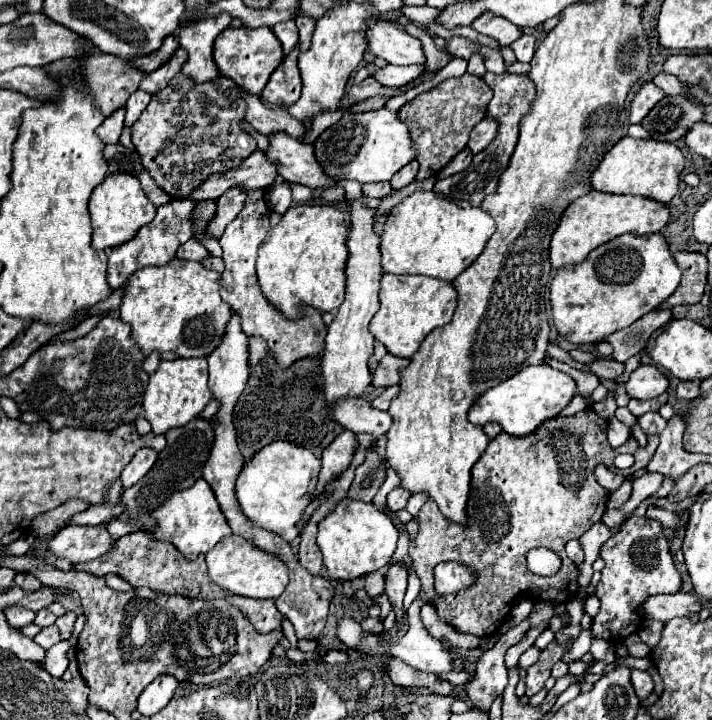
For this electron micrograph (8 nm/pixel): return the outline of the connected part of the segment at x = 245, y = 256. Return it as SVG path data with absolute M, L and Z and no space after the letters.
M247 190L247 200L239 216L231 224L227 224L223 236L219 238L219 244L223 248L223 262L225 262L225 270L221 274L221 284L223 284L221 298L233 310L239 312L243 332L265 338L279 366L287 368L299 358L317 356L317 354L321 356L325 348L325 322L321 318L321 312L315 312L313 308L305 308L299 320L287 320L287 316L283 316L283 312L279 312L279 308L275 308L263 296L255 276L255 260L257 260L257 248L265 240L269 230L271 230L269 208L265 204L263 190Z

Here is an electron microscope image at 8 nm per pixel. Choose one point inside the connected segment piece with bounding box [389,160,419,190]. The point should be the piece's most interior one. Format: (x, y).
(407, 174)

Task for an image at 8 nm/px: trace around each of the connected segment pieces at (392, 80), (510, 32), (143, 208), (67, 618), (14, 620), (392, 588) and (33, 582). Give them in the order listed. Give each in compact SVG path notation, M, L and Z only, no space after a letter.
M415 64L415 66L385 66L379 68L373 76L385 84L385 86L403 86L415 78L419 78L425 70L425 64Z
M483 12L483 16L479 16L479 20L471 24L471 28L499 40L503 46L509 46L521 36L521 28L517 28L509 20L503 20L501 16L491 16L491 12Z
M117 172L109 174L91 194L89 200L89 214L91 214L91 228L93 228L93 240L91 246L97 250L105 248L117 248L129 240L135 238L141 226L149 224L155 216L157 208L149 202L145 196L139 180L135 176Z
M67 612L63 616L57 618L57 626L59 626L59 632L61 632L61 640L67 640L71 636L71 630L73 630L73 624L77 620L77 614L75 612Z
M13 606L13 608L5 610L5 616L7 616L7 622L15 630L21 630L23 626L27 626L27 624L31 624L35 620L35 612L31 612L27 608L19 608L19 606Z
M391 562L389 564L389 572L385 574L385 594L389 596L391 604L395 606L395 614L397 614L397 622L403 620L403 610L401 610L401 600L405 596L405 588L407 588L407 566Z
M19 572L19 574L15 576L15 584L17 584L19 588L27 590L27 592L31 592L31 590L39 590L39 588L43 586L43 584L39 584L39 578L31 576L29 572Z

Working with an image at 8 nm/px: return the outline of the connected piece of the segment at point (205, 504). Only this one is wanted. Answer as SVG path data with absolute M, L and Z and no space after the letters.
M199 478L191 488L171 494L155 512L151 512L151 516L155 516L159 524L155 536L171 542L187 560L195 560L199 554L209 552L221 538L231 536L231 528L219 510L213 490L203 478Z

